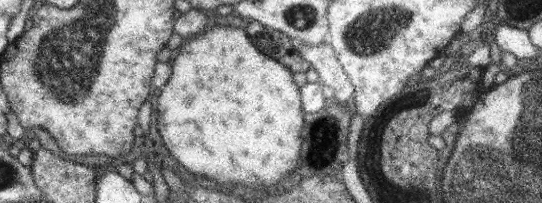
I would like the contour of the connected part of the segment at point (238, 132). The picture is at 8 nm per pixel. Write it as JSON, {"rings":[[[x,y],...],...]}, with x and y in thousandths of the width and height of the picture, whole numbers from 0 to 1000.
{"rings":[[[399,123],[389,148],[380,148],[373,172],[360,192],[339,207],[325,256],[310,276],[315,320],[315,379],[308,409],[297,433],[290,483],[286,547],[290,547],[290,635],[297,670],[304,754],[319,764],[319,783],[328,793],[330,813],[338,813],[349,852],[356,862],[371,862],[371,872],[386,872],[400,901],[441,901],[448,921],[496,921],[515,901],[526,862],[533,862],[544,823],[548,823],[548,783],[552,783],[552,724],[555,724],[555,626],[559,626],[559,552],[555,547],[555,438],[544,429],[533,340],[513,300],[485,271],[474,251],[474,236],[459,207],[456,163],[448,163],[445,143],[434,133],[404,133]]]}

